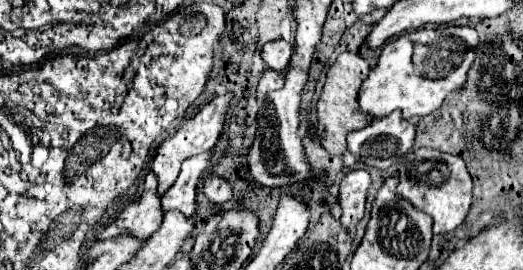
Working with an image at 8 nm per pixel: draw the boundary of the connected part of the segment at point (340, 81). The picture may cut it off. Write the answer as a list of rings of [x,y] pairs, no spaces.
[[[352,52],[340,54],[338,60],[332,64],[332,68],[326,74],[326,84],[322,90],[322,98],[318,102],[318,136],[320,136],[320,142],[326,148],[326,152],[330,152],[332,156],[340,158],[342,152],[348,150],[346,136],[354,130],[366,128],[364,124],[372,122],[372,118],[358,106],[358,92],[368,74],[370,74],[368,62]]]

